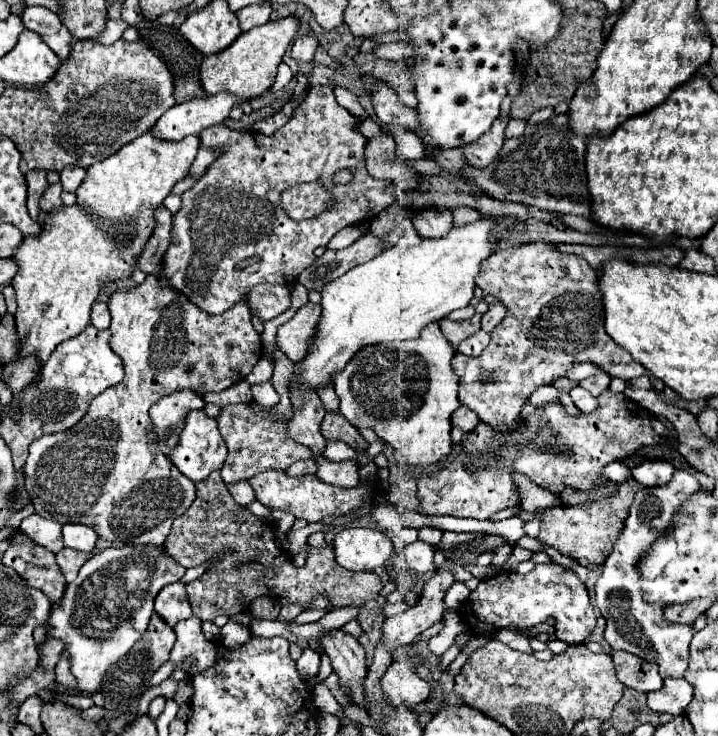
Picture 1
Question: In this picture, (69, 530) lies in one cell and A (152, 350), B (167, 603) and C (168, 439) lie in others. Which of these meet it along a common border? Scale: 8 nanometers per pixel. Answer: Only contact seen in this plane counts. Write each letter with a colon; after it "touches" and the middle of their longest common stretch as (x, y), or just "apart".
A: touches (85, 524)
B: apart
C: apart

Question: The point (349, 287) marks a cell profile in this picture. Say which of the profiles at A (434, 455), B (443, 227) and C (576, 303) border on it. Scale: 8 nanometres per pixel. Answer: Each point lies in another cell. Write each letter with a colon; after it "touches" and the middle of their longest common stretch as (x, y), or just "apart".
A: touches (381, 343)
B: touches (439, 237)
C: touches (483, 263)

